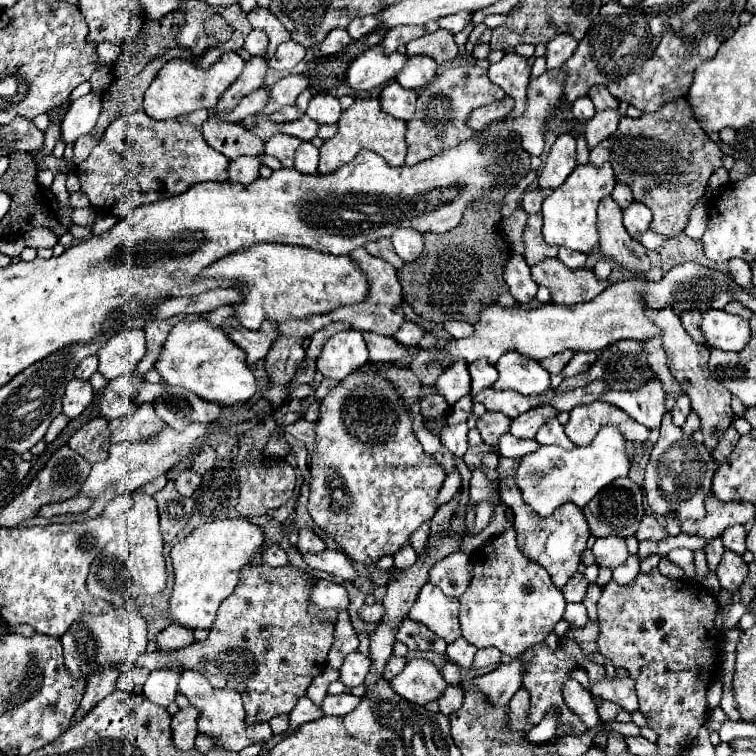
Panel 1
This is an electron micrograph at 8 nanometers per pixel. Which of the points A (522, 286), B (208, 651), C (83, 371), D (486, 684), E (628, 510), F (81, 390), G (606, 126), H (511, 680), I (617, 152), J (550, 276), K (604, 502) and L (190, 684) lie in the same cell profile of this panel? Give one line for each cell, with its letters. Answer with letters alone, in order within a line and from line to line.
A
B
C
D H
E K
F
G
I
J
L

